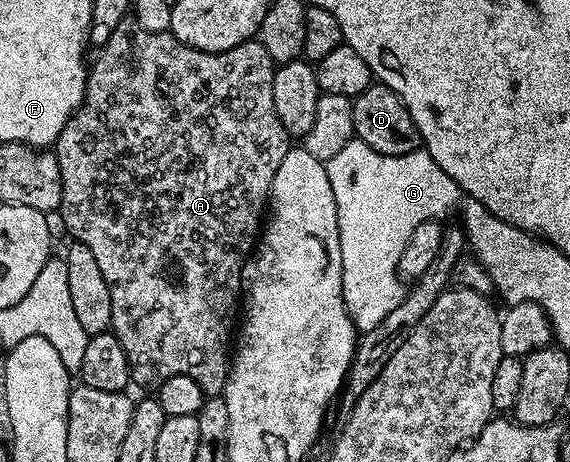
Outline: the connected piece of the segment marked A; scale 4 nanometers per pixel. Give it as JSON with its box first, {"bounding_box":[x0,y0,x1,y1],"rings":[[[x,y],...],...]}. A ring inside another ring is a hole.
{"bounding_box":[56,17,292,396],"rings":[[[127,17],[120,25],[116,25],[116,29],[112,29],[108,41],[97,48],[98,56],[92,59],[88,67],[86,94],[82,97],[82,104],[69,121],[61,126],[56,154],[62,178],[60,210],[64,225],[77,242],[86,243],[88,249],[92,249],[100,265],[100,273],[104,273],[104,281],[108,281],[112,297],[110,326],[120,345],[124,345],[135,384],[154,385],[173,375],[187,375],[201,385],[207,396],[219,394],[225,388],[232,362],[232,336],[236,331],[236,316],[240,311],[240,296],[244,291],[242,268],[259,238],[260,224],[264,219],[264,208],[270,197],[270,186],[276,177],[276,169],[280,169],[280,161],[284,161],[286,152],[292,147],[291,136],[287,135],[280,117],[276,117],[276,105],[272,101],[276,64],[262,43],[255,42],[253,47],[254,51],[198,51],[194,47],[186,47],[169,31],[145,32],[133,18]]]}

